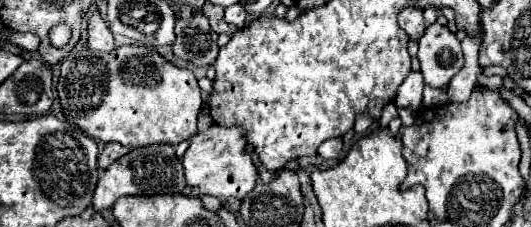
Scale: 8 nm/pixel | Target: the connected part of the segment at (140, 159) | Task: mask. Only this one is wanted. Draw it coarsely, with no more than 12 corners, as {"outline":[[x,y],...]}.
{"outline":[[173,144],[133,148],[101,172],[95,210],[119,196],[187,194]]}

